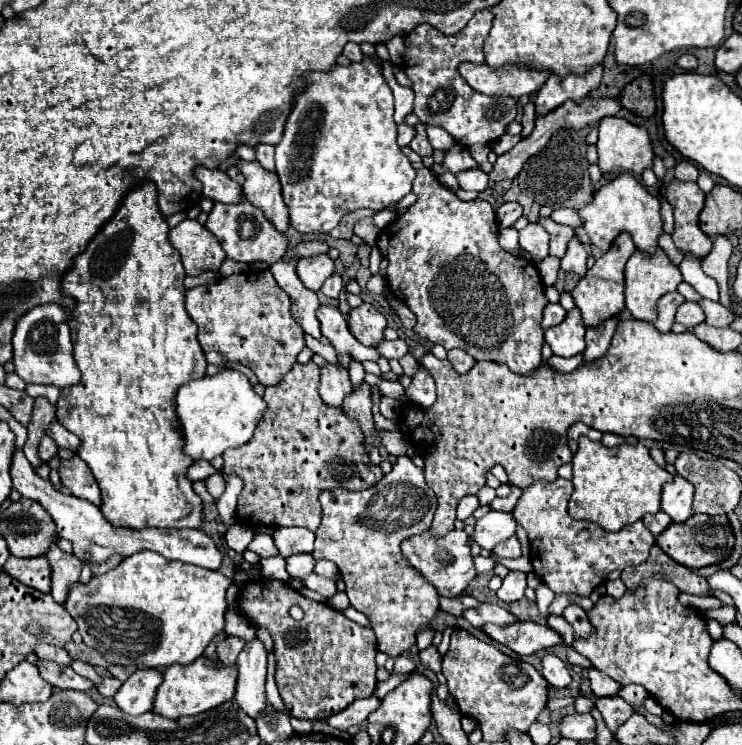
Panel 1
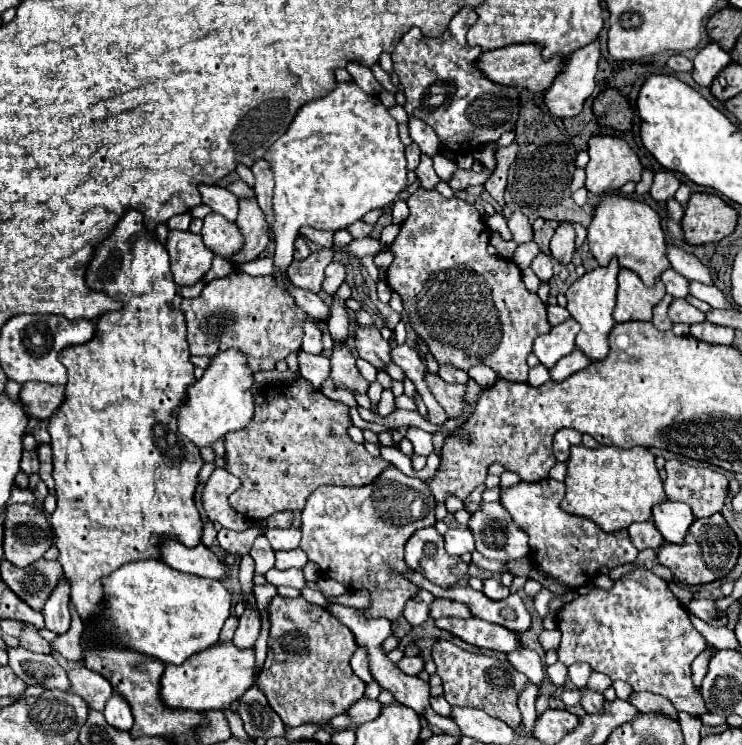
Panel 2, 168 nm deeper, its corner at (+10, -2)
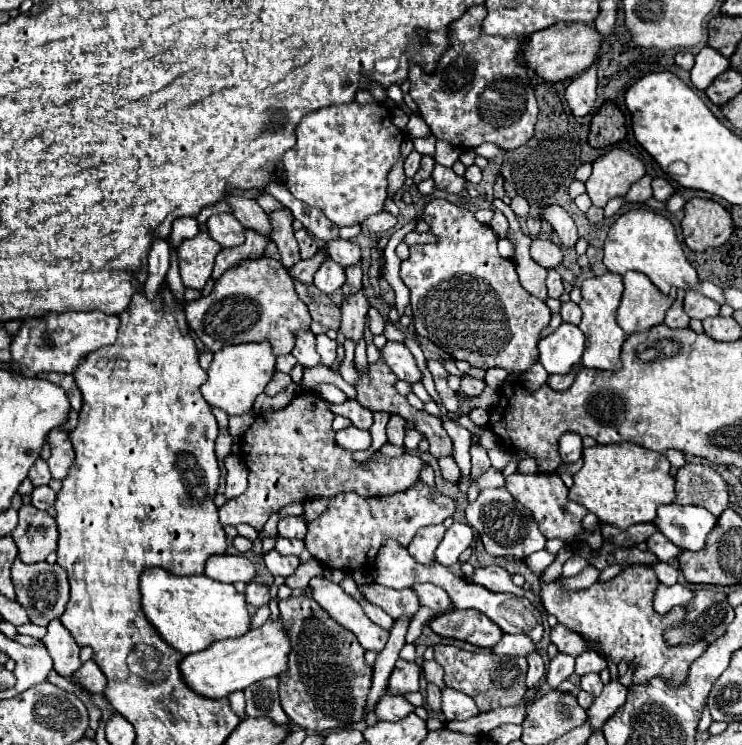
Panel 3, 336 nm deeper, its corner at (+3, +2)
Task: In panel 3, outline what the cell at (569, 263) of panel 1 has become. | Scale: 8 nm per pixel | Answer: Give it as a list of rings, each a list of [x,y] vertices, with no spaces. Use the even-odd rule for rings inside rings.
[[[555,204],[547,206],[543,210],[541,218],[547,220],[553,226],[553,230],[557,232],[563,248],[573,248],[575,246],[575,242],[579,238],[577,236],[577,226],[575,226],[575,222],[571,220],[571,216],[561,206],[555,206]]]

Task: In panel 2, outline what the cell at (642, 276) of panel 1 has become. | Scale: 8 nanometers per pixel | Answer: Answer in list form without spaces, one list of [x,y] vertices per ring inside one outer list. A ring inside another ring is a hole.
[[[622,268],[618,274],[618,296],[612,316],[618,324],[630,320],[652,320],[652,310],[664,294],[666,288],[662,280],[656,280],[656,286],[648,288],[632,270]]]

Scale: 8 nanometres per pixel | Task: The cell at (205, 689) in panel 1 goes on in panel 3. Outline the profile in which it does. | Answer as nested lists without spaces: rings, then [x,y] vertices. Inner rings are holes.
[[[267,620],[261,628],[247,632],[247,636],[239,636],[235,640],[219,640],[211,644],[211,648],[205,648],[203,652],[185,656],[179,664],[179,670],[185,684],[195,694],[211,700],[221,700],[237,690],[249,688],[251,684],[263,678],[281,674],[287,668],[287,652],[289,640],[283,624]]]

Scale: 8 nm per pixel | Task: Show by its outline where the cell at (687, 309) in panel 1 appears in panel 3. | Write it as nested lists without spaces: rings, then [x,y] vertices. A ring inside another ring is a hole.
[[[685,292],[685,300],[683,300],[683,308],[687,312],[689,318],[697,318],[697,320],[705,320],[709,316],[717,316],[719,314],[719,304],[697,294],[697,292]]]

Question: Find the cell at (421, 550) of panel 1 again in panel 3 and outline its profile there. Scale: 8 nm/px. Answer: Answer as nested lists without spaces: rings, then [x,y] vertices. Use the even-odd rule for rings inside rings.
[[[443,524],[419,528],[419,532],[413,536],[413,540],[409,544],[409,554],[423,566],[435,564],[437,562],[435,560],[435,548],[439,546],[443,534],[445,534],[445,526]]]

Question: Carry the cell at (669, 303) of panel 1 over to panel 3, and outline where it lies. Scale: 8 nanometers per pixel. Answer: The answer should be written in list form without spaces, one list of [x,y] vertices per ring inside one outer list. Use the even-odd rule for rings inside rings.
[[[683,290],[677,292],[677,298],[675,302],[671,304],[671,308],[667,310],[667,316],[665,316],[665,324],[669,328],[687,328],[689,324],[689,316],[683,312]]]

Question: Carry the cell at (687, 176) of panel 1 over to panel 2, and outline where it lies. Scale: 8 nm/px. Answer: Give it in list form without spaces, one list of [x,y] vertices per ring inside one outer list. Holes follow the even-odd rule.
[[[666,170],[664,172],[656,172],[654,174],[654,184],[650,188],[650,196],[656,202],[666,202],[668,198],[674,196],[678,186],[680,186],[680,182],[672,172],[666,172]]]

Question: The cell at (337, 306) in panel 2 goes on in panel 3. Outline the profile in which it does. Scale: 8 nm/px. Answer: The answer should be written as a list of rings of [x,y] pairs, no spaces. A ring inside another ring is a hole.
[[[355,264],[355,266],[351,266],[351,268],[345,268],[345,284],[343,284],[343,288],[341,288],[343,298],[353,296],[355,292],[361,290],[361,278],[363,278],[363,274],[361,274],[361,264]]]

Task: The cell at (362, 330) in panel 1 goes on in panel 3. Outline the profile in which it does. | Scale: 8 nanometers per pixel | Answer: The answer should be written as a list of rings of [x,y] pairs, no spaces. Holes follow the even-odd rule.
[[[389,340],[381,348],[381,358],[385,360],[385,364],[393,370],[393,374],[399,380],[405,380],[409,384],[421,380],[421,372],[417,370],[415,358],[411,356],[411,352],[407,350],[407,346],[403,342],[391,342]]]

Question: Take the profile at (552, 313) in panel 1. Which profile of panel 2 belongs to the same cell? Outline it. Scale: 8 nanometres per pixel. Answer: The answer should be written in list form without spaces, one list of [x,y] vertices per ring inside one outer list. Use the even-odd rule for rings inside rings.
[[[548,306],[548,322],[552,324],[552,326],[556,326],[556,324],[562,324],[562,322],[566,322],[570,318],[570,314],[568,314],[568,310],[566,308],[562,308],[562,306]]]

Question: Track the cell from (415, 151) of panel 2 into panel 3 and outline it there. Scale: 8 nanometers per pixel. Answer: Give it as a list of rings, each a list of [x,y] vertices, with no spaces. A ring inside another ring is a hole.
[[[411,152],[411,154],[405,158],[405,176],[407,176],[407,178],[413,178],[413,176],[415,176],[415,172],[419,170],[419,162],[421,162],[419,152]]]

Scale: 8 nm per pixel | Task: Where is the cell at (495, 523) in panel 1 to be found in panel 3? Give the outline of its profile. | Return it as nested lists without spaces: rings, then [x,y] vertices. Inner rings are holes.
[[[453,522],[451,528],[447,528],[435,556],[443,566],[451,566],[459,560],[459,554],[465,552],[473,542],[473,532],[467,524]]]

